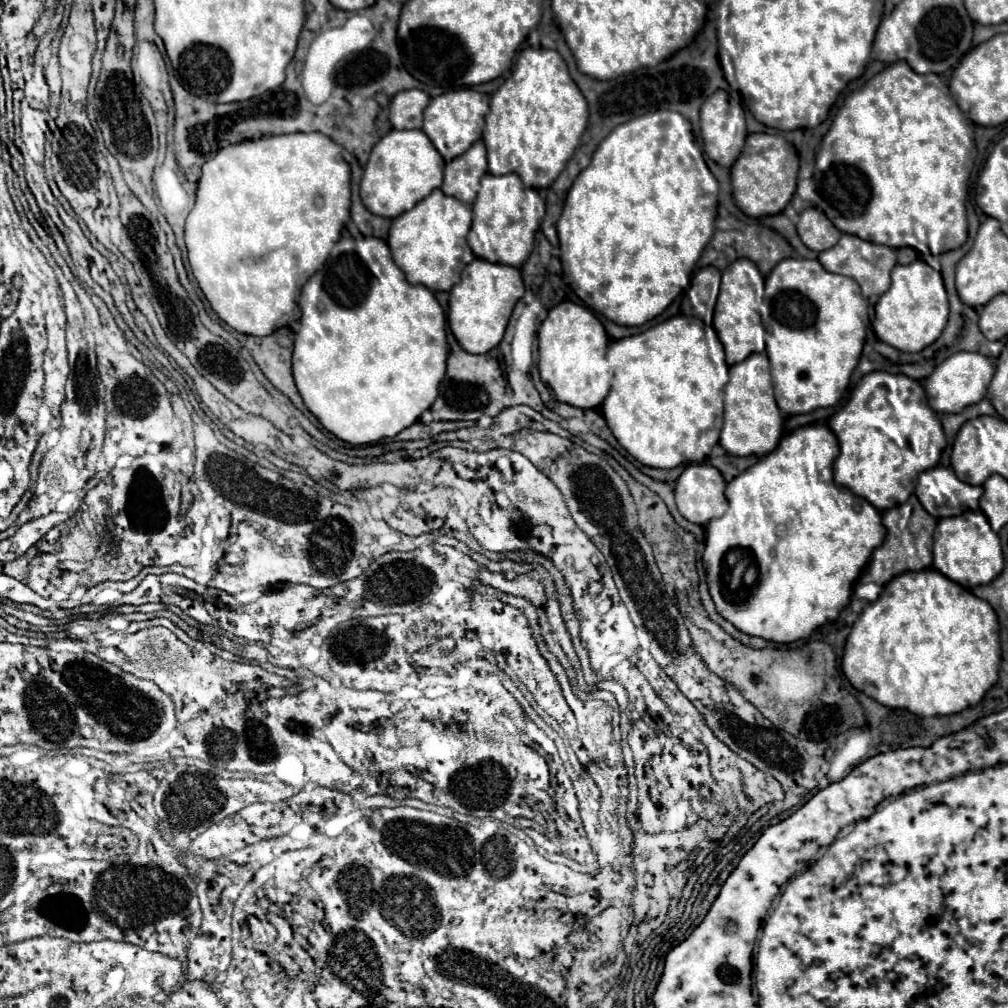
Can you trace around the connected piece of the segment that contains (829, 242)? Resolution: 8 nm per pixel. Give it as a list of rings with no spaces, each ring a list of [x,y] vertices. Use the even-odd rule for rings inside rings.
[[[807,208],[805,212],[801,212],[801,218],[797,222],[797,232],[803,244],[815,252],[833,248],[841,238],[841,232],[819,208]]]

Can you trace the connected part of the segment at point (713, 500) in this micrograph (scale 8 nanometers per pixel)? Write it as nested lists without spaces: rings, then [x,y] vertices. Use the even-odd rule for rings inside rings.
[[[689,464],[675,484],[675,500],[683,518],[705,526],[709,520],[725,514],[725,480],[721,472],[709,464]]]

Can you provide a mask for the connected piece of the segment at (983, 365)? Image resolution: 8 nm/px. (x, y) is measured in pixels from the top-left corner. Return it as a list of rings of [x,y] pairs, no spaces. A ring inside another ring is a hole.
[[[957,352],[953,356],[949,356],[925,380],[925,392],[927,392],[929,406],[935,412],[955,414],[955,412],[961,412],[963,408],[967,408],[971,404],[981,402],[985,398],[985,392],[987,392],[987,386],[989,386],[991,378],[993,378],[993,372],[995,372],[993,364],[983,354],[977,354],[977,352]]]

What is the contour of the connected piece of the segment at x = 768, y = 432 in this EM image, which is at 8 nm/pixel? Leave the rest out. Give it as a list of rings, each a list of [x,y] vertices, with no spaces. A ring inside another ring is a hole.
[[[767,354],[749,356],[741,364],[729,368],[729,384],[723,390],[725,418],[719,444],[733,456],[765,456],[778,446],[783,436],[783,414],[775,404],[773,382],[769,372]]]

